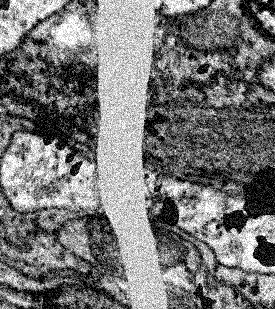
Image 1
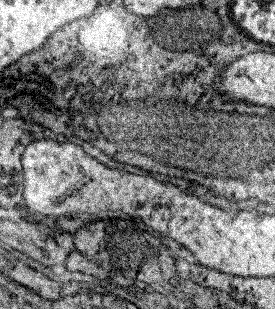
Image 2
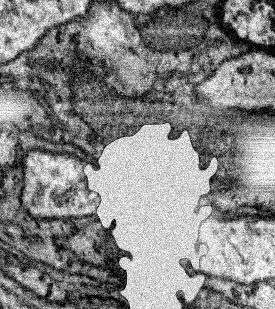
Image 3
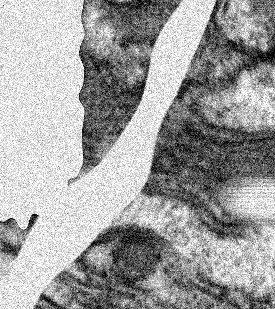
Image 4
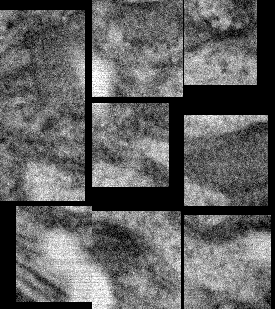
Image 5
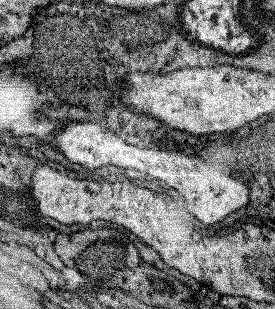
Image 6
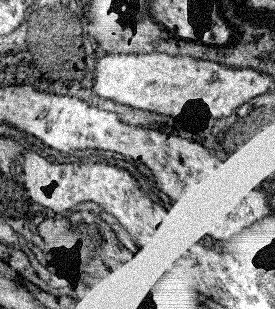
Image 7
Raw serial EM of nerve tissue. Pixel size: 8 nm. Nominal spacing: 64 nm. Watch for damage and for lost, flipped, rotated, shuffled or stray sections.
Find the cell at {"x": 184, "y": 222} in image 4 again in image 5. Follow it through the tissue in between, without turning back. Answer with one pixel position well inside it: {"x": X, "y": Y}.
{"x": 253, "y": 268}

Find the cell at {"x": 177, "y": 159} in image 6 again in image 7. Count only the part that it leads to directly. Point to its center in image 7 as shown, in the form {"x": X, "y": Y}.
{"x": 192, "y": 176}

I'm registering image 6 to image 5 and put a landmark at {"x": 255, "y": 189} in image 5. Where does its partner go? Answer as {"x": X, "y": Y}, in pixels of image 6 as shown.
{"x": 263, "y": 178}

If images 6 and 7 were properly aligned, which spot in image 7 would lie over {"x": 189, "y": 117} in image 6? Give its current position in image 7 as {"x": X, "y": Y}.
{"x": 175, "y": 102}

